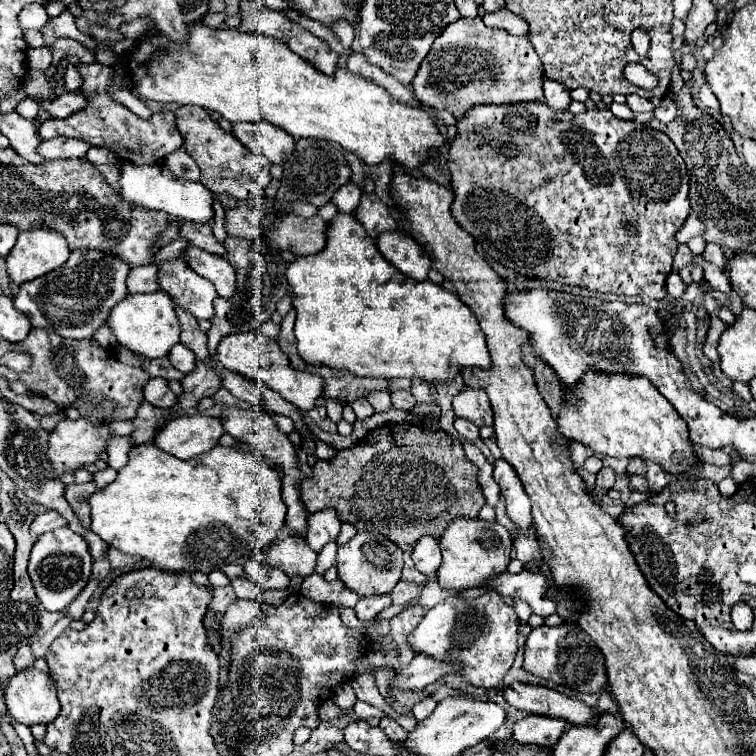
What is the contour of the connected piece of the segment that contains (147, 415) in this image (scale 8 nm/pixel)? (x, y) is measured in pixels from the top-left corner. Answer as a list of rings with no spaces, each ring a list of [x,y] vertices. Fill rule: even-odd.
[[[142,400],[140,408],[138,408],[138,414],[136,414],[136,420],[134,420],[134,434],[132,434],[132,440],[134,444],[142,444],[142,442],[150,442],[154,440],[154,434],[158,430],[158,420],[160,418],[166,418],[168,410],[148,410],[148,402]]]

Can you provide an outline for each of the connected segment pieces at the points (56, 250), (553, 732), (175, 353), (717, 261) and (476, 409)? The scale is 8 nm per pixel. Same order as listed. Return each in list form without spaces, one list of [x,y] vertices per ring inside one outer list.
[[[44,228],[18,234],[18,242],[8,254],[8,274],[12,282],[24,284],[60,268],[70,256],[64,238]]]
[[[530,714],[514,724],[512,738],[520,744],[540,744],[540,746],[554,746],[562,732],[566,730],[568,722],[552,716],[536,716]]]
[[[178,342],[178,344],[170,350],[168,358],[170,358],[172,366],[178,368],[180,372],[184,372],[184,374],[192,372],[192,368],[194,368],[194,364],[196,364],[196,356],[194,356],[192,350],[190,350],[188,346],[184,346],[182,342]]]
[[[706,244],[706,250],[702,254],[710,264],[718,266],[718,268],[724,268],[726,266],[726,254],[722,250],[722,246],[716,246],[716,244]]]
[[[466,386],[454,396],[454,412],[460,418],[474,422],[476,426],[492,426],[492,406],[484,390]]]

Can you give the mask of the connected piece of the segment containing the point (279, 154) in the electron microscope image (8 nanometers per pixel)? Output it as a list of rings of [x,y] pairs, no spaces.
[[[238,122],[234,124],[234,136],[270,162],[284,162],[294,148],[294,138],[270,122]]]

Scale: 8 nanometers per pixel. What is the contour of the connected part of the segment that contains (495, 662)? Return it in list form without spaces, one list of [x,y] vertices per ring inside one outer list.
[[[490,592],[490,594],[484,594],[480,598],[462,598],[462,596],[450,596],[442,602],[438,602],[434,608],[430,608],[426,612],[426,616],[422,618],[422,622],[418,624],[418,628],[410,634],[408,642],[412,644],[414,650],[422,652],[422,654],[428,654],[432,658],[438,658],[438,660],[458,660],[462,662],[464,666],[464,680],[474,684],[474,686],[482,686],[486,690],[490,688],[498,688],[508,672],[508,668],[512,666],[514,662],[514,656],[516,656],[516,632],[518,632],[518,618],[516,618],[516,612],[512,606],[504,604],[500,594],[498,592]]]

